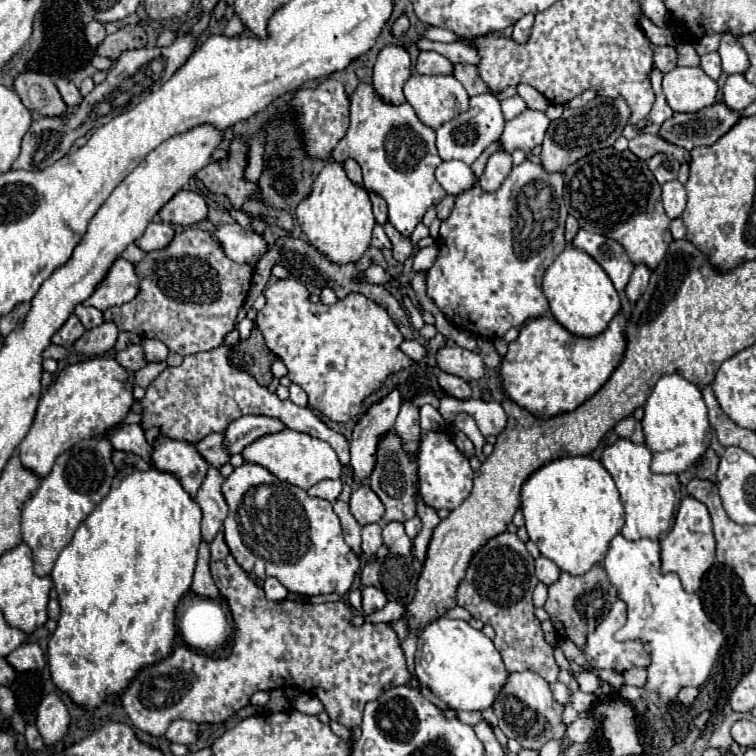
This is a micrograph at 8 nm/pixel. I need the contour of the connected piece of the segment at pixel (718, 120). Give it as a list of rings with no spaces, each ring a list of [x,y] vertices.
[[[715,103],[697,113],[673,113],[673,117],[659,127],[657,135],[691,151],[693,147],[713,145],[721,135],[725,135],[725,131],[737,125],[737,119],[739,113],[729,109],[725,103]]]

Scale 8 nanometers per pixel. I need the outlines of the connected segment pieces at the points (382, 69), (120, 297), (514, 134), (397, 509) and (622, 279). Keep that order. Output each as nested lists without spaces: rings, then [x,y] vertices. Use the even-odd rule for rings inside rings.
[[[389,45],[377,55],[373,69],[373,89],[375,93],[391,105],[405,103],[403,85],[411,77],[411,57],[407,49]]]
[[[117,259],[109,269],[107,277],[99,283],[95,293],[85,301],[85,305],[105,311],[113,305],[123,305],[139,293],[139,279],[135,275],[135,265],[127,259]]]
[[[527,109],[519,117],[505,123],[505,131],[501,133],[501,151],[513,153],[515,149],[531,151],[541,145],[543,135],[549,127],[549,119],[541,111]]]
[[[391,429],[379,439],[375,457],[377,457],[377,461],[375,461],[373,473],[369,477],[369,485],[385,505],[385,515],[381,519],[381,525],[385,525],[389,521],[401,521],[403,523],[403,521],[415,517],[415,505],[417,505],[417,497],[415,497],[415,493],[417,493],[417,455],[413,455],[413,459],[409,459],[409,455],[405,455],[405,449],[401,447],[401,439],[397,439],[397,433]]]
[[[579,229],[579,233],[571,241],[571,245],[585,251],[587,255],[591,255],[605,269],[605,273],[609,275],[609,279],[613,281],[613,285],[619,293],[625,291],[625,285],[629,283],[629,277],[631,277],[635,265],[631,263],[625,249],[617,241],[597,235],[597,233],[589,233],[585,229]]]

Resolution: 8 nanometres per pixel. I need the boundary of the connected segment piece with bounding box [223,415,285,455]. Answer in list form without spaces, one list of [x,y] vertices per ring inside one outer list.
[[[243,415],[229,423],[229,427],[223,431],[225,435],[225,449],[229,455],[241,453],[247,445],[251,445],[255,439],[283,431],[285,425],[279,419],[273,417],[261,417],[261,415]]]

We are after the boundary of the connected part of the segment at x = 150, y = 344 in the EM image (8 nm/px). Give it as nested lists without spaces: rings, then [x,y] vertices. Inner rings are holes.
[[[143,339],[141,347],[145,351],[145,359],[147,361],[165,361],[169,355],[169,349],[165,343],[157,341],[157,339]]]

